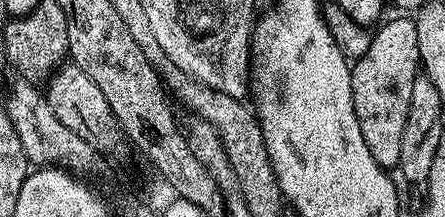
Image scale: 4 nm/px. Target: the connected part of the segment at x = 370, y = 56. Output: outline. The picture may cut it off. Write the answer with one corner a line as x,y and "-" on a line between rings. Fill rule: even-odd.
409,17
401,18
405,19
382,22
376,28
378,31
372,32
373,40
367,53
363,53
363,57
359,57
351,67
351,97
363,141
367,141
371,157
375,157
377,164
386,169
396,168
399,161
403,125
407,125
407,109
411,109
411,88
421,71
416,22

